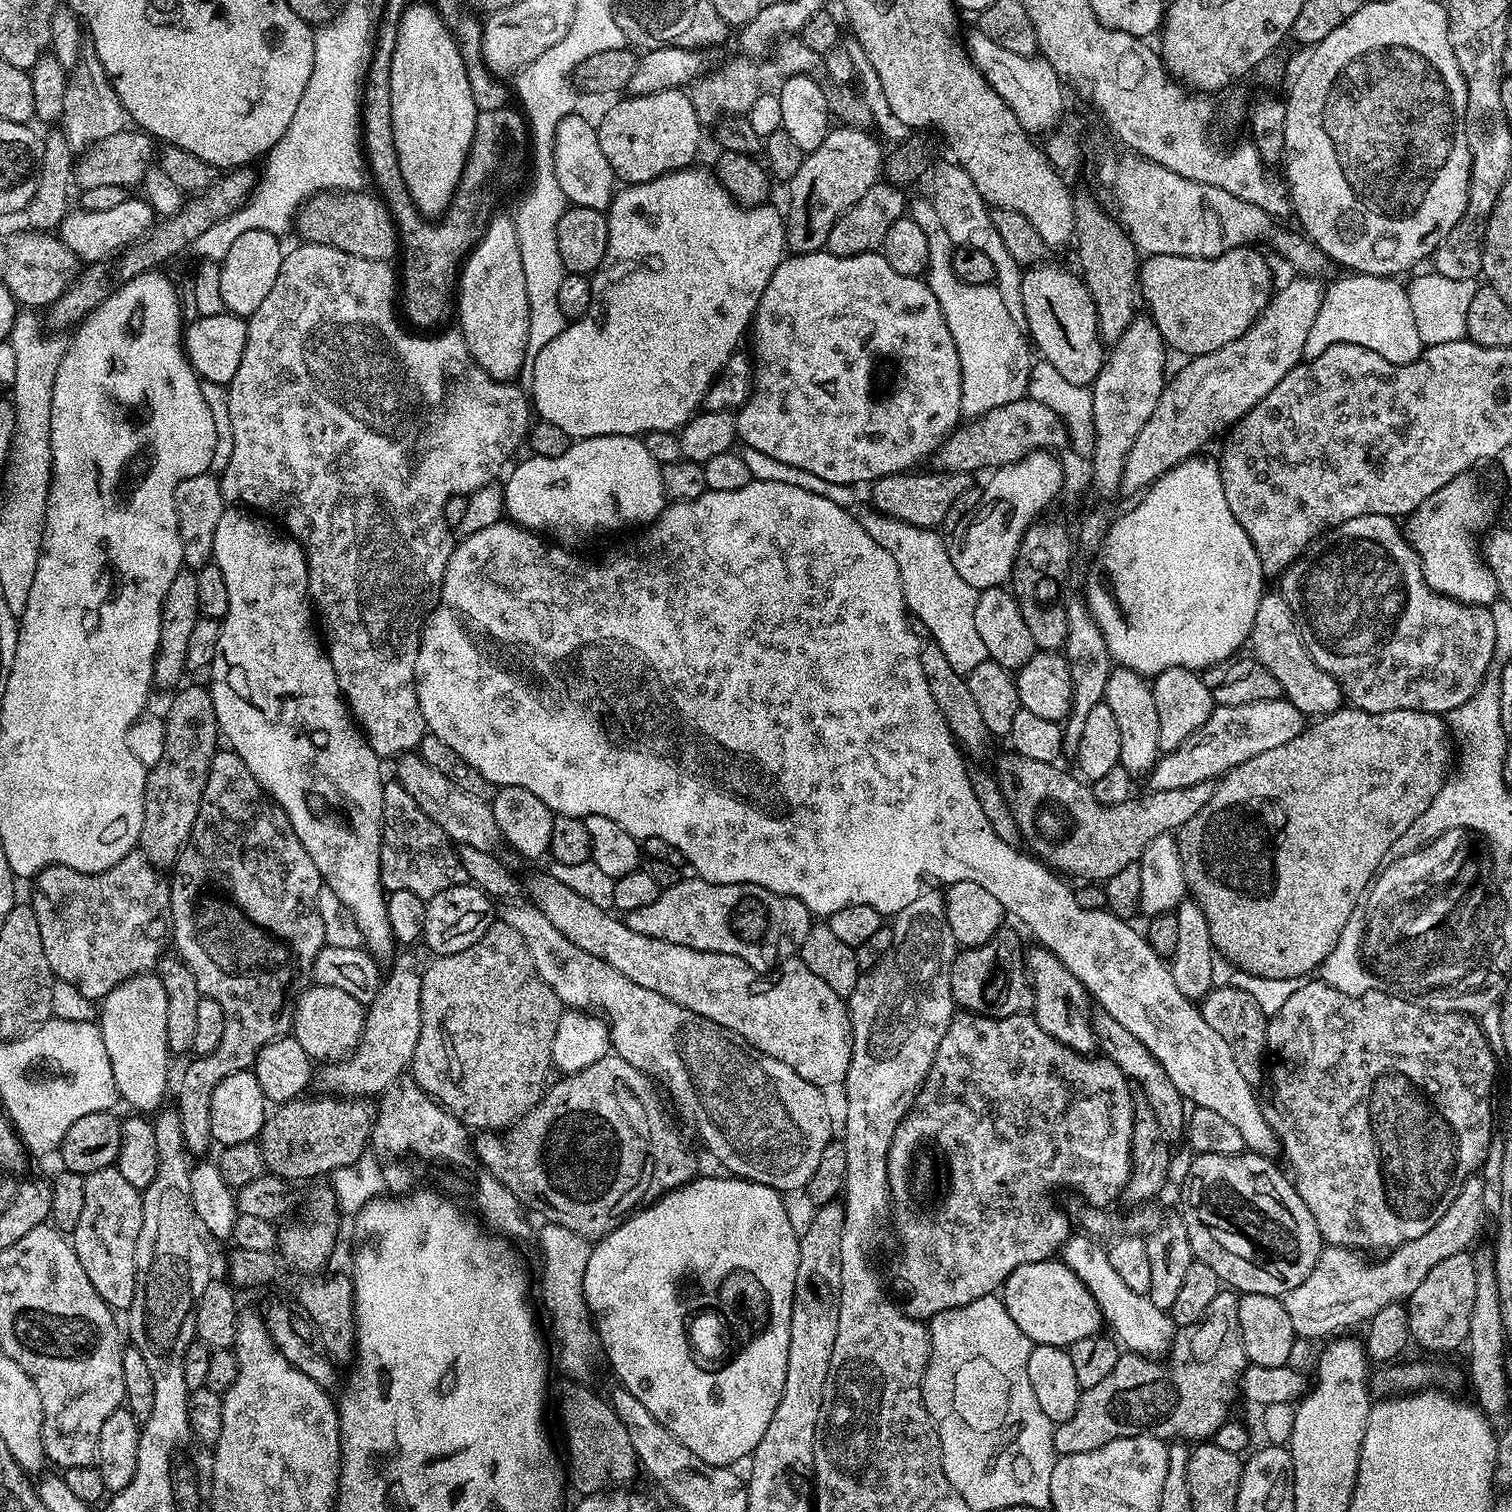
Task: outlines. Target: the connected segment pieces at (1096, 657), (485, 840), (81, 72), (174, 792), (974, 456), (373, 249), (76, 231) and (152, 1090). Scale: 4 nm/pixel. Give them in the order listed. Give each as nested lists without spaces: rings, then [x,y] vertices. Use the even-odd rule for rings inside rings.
[[[1080,598],[1069,599],[1066,607],[1068,609],[1068,633],[1062,651],[1070,666],[1072,708],[1068,711],[1068,718],[1063,721],[1062,727],[1065,749],[1075,750],[1080,747],[1082,730],[1086,727],[1086,717],[1090,714],[1090,709],[1101,704],[1104,699],[1106,682],[1113,670],[1114,661],[1108,652],[1106,638],[1102,638],[1102,630],[1096,624],[1092,613],[1089,612],[1087,603]]]
[[[405,754],[395,761],[395,783],[400,784],[414,802],[431,820],[437,824],[448,836],[453,844],[459,846],[474,846],[474,850],[486,850],[487,852],[499,849],[502,837],[498,830],[498,822],[494,822],[494,814],[489,801],[479,800],[466,790],[458,790],[450,778],[443,776],[434,766],[426,766],[426,762],[419,754]]]
[[[91,50],[81,51],[80,61],[71,69],[66,98],[62,98],[62,114],[58,124],[68,140],[69,149],[72,150],[87,149],[99,140],[125,131],[126,113],[122,102],[109,82],[106,70],[102,70],[102,62],[98,62],[96,53]]]
[[[200,684],[183,688],[168,704],[164,716],[166,750],[162,750],[162,759],[148,769],[144,791],[144,821],[138,848],[158,870],[171,869],[190,838],[194,818],[198,818],[210,762],[218,751],[216,743],[222,740],[211,691]]]
[[[1025,398],[1010,402],[998,410],[990,410],[986,415],[980,417],[979,420],[965,423],[963,426],[957,427],[956,431],[949,432],[944,443],[940,445],[938,451],[935,453],[934,460],[940,463],[939,467],[945,472],[976,474],[979,468],[995,470],[1007,464],[1013,464],[1015,460],[1020,460],[1032,452],[1060,450],[1056,448],[1065,447],[1068,443],[1068,431],[1058,414],[1040,402]]]
[[[367,191],[355,192],[319,192],[309,200],[305,200],[296,212],[294,221],[295,235],[300,235],[301,241],[309,244],[329,244],[338,250],[346,250],[346,254],[354,254],[358,258],[370,258],[371,260],[391,261],[398,252],[398,233],[396,224],[388,212],[384,201],[375,195],[367,196]]]
[[[125,198],[118,206],[114,206],[114,210],[69,211],[58,229],[61,242],[81,262],[107,261],[113,254],[119,253],[125,246],[131,246],[143,240],[152,231],[154,227],[152,208],[147,199],[139,199]]]
[[[156,974],[131,976],[98,1004],[100,1033],[102,1042],[106,1042],[106,1054],[110,1054],[110,1070],[114,1070],[119,1099],[140,1114],[155,1113],[168,1092],[166,1004],[166,986]]]

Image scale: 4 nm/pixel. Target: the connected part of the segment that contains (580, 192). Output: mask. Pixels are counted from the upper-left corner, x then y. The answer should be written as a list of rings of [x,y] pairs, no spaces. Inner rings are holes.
[[[580,114],[567,116],[562,122],[558,122],[558,130],[554,134],[554,174],[558,174],[558,186],[562,186],[562,194],[566,194],[569,205],[604,212],[611,204],[618,184],[616,175],[612,172],[610,162],[606,162],[606,154],[602,154],[596,128],[588,125]]]

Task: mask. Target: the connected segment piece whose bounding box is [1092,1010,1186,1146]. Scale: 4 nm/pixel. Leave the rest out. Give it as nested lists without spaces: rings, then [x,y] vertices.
[[[1103,1010],[1097,1011],[1092,1018],[1092,1029],[1096,1032],[1099,1051],[1112,1060],[1114,1066],[1118,1066],[1118,1070],[1122,1070],[1122,1074],[1128,1077],[1135,1087],[1140,1088],[1150,1102],[1150,1110],[1154,1110],[1154,1118],[1158,1118],[1164,1141],[1169,1146],[1176,1146],[1179,1140],[1181,1143],[1186,1136],[1186,1101],[1180,1095],[1178,1086],[1170,1082],[1170,1074],[1166,1074],[1154,1054],[1150,1054],[1150,1050],[1146,1050],[1146,1046],[1142,1046],[1142,1042],[1138,1042],[1138,1038],[1134,1038],[1134,1034],[1126,1030],[1126,1026],[1114,1022],[1110,1014]]]

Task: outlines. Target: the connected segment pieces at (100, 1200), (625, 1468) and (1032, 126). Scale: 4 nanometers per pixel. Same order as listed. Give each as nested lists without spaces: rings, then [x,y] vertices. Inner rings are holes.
[[[115,1166],[94,1170],[84,1177],[86,1182],[86,1202],[82,1205],[82,1215],[78,1217],[78,1226],[70,1233],[72,1248],[78,1254],[78,1262],[82,1262],[82,1270],[86,1270],[86,1278],[90,1278],[90,1286],[98,1290],[102,1302],[106,1302],[113,1310],[127,1310],[134,1302],[136,1289],[136,1251],[138,1250],[138,1233],[142,1231],[141,1189],[130,1186],[126,1178],[122,1178]]]
[[[568,1382],[572,1384],[568,1384],[564,1389],[560,1392],[560,1424],[564,1427],[564,1448],[562,1444],[562,1452],[566,1457],[566,1476],[570,1481],[571,1487],[572,1484],[574,1487],[580,1491],[580,1494],[595,1494],[601,1491],[602,1486],[607,1485],[604,1484],[607,1480],[624,1480],[627,1476],[632,1476],[635,1472],[638,1472],[638,1461],[636,1459],[636,1455],[634,1454],[634,1446],[630,1446],[630,1434],[626,1434],[626,1426],[622,1426],[622,1422],[618,1418],[618,1414],[614,1414],[614,1410],[612,1409],[611,1403],[607,1399],[604,1400],[599,1396],[596,1392],[591,1392],[588,1388],[583,1388],[583,1383],[580,1382]]]
[[[973,30],[968,36],[968,44],[966,43],[967,55],[971,56],[972,64],[986,78],[986,82],[1000,97],[1006,102],[1006,106],[1010,106],[1010,110],[1014,110],[1014,118],[1018,118],[1018,122],[1030,134],[1036,132],[1047,133],[1049,130],[1055,129],[1061,123],[1060,120],[1060,88],[1062,89],[1062,81],[1059,76],[1053,73],[1050,62],[1039,54],[1025,54],[1023,52],[1015,52],[1014,50],[1006,50],[1002,46],[998,46],[985,34],[979,30]]]

